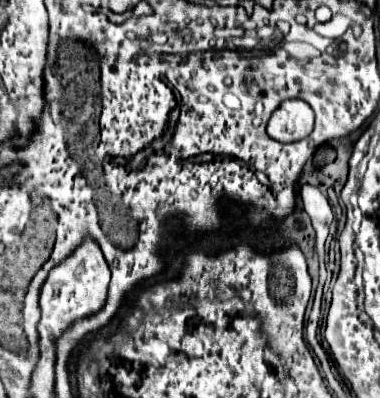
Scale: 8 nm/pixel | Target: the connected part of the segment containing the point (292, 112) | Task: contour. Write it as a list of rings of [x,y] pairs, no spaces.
[[[287,99],[273,111],[267,133],[275,141],[291,143],[307,137],[313,131],[313,109],[303,99]]]

